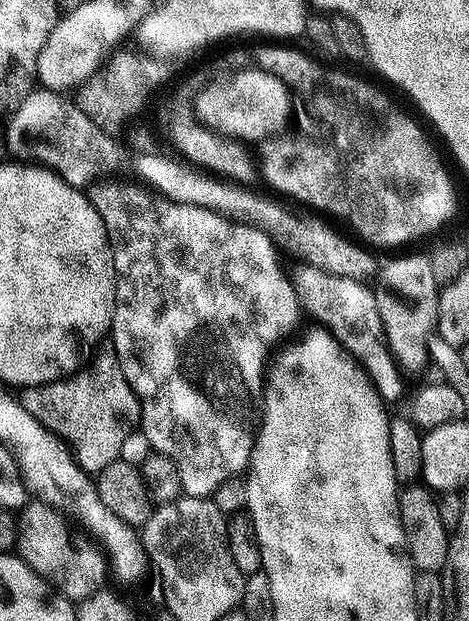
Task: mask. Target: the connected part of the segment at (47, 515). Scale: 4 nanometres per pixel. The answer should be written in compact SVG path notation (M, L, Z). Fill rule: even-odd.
M33 500L20 511L17 524L16 553L53 589L70 600L90 598L106 585L105 573L110 573L104 549L88 533L72 530L70 519L54 506Z

